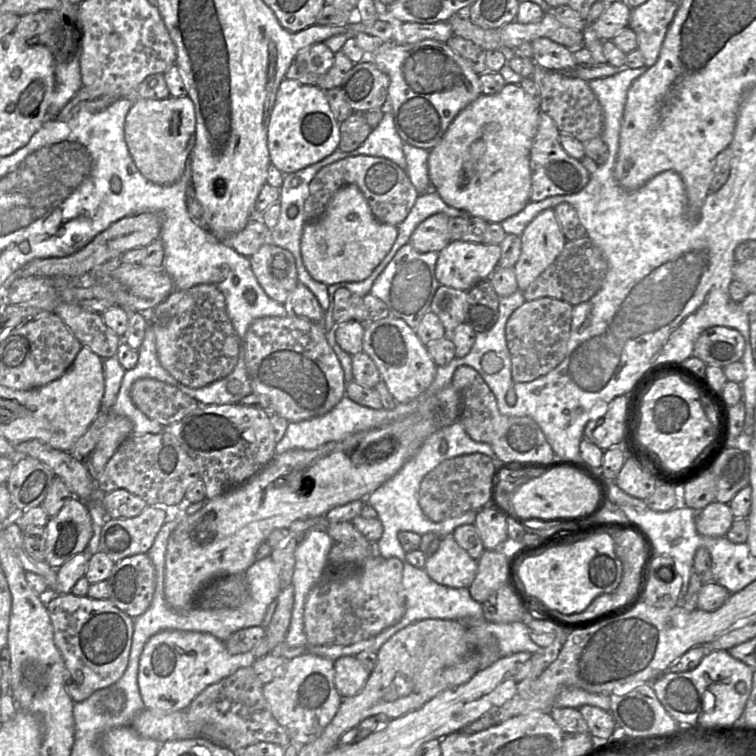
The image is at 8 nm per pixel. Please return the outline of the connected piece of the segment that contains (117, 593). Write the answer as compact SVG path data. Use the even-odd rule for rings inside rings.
M148 554L126 557L116 563L108 582L110 600L136 619L150 607L155 592L155 568Z

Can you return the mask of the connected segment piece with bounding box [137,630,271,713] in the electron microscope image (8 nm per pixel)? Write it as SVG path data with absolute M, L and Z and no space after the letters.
M166 630L152 636L144 646L139 660L137 682L145 708L154 713L185 711L192 701L208 686L232 675L239 668L252 664L271 652L265 638L252 650L242 654L230 654L224 642L208 633L180 630Z

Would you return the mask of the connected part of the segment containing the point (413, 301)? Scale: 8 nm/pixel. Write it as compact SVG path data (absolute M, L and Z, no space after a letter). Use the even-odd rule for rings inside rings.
M406 243L377 277L369 292L387 305L390 316L403 320L414 331L423 316L430 311L433 296L440 285L435 276L438 253L420 253L410 243Z

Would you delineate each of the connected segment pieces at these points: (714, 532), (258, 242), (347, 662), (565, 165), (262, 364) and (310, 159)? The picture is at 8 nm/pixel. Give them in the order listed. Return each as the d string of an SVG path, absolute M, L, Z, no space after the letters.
M714 501L698 511L696 529L703 536L723 537L727 535L734 519L729 504Z
M253 215L243 230L221 241L249 258L263 244L270 242L270 231L262 222L261 215Z
M342 656L334 661L335 687L342 698L356 695L364 687L370 672L355 656Z
M540 112L538 129L530 152L530 201L541 201L550 196L577 193L589 181L591 174L579 160L569 156L562 148L560 134L555 122L546 113Z
M294 314L285 317L255 319L245 336L245 366L252 393L265 395L271 404L271 413L285 418L289 423L301 422L323 416L345 396L345 378L341 363L326 338L325 329Z
M284 78L276 94L267 131L270 164L284 175L302 170L338 150L340 123L335 119L326 92L317 86Z

